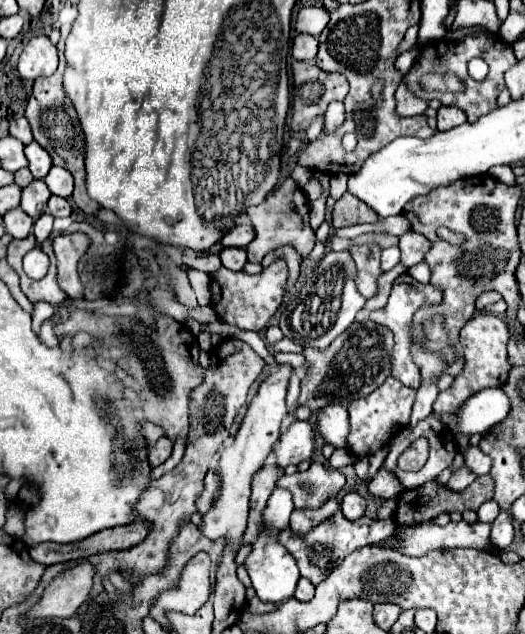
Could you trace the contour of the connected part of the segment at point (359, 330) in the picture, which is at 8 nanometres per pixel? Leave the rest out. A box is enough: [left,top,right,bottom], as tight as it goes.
[296,320,394,408]

